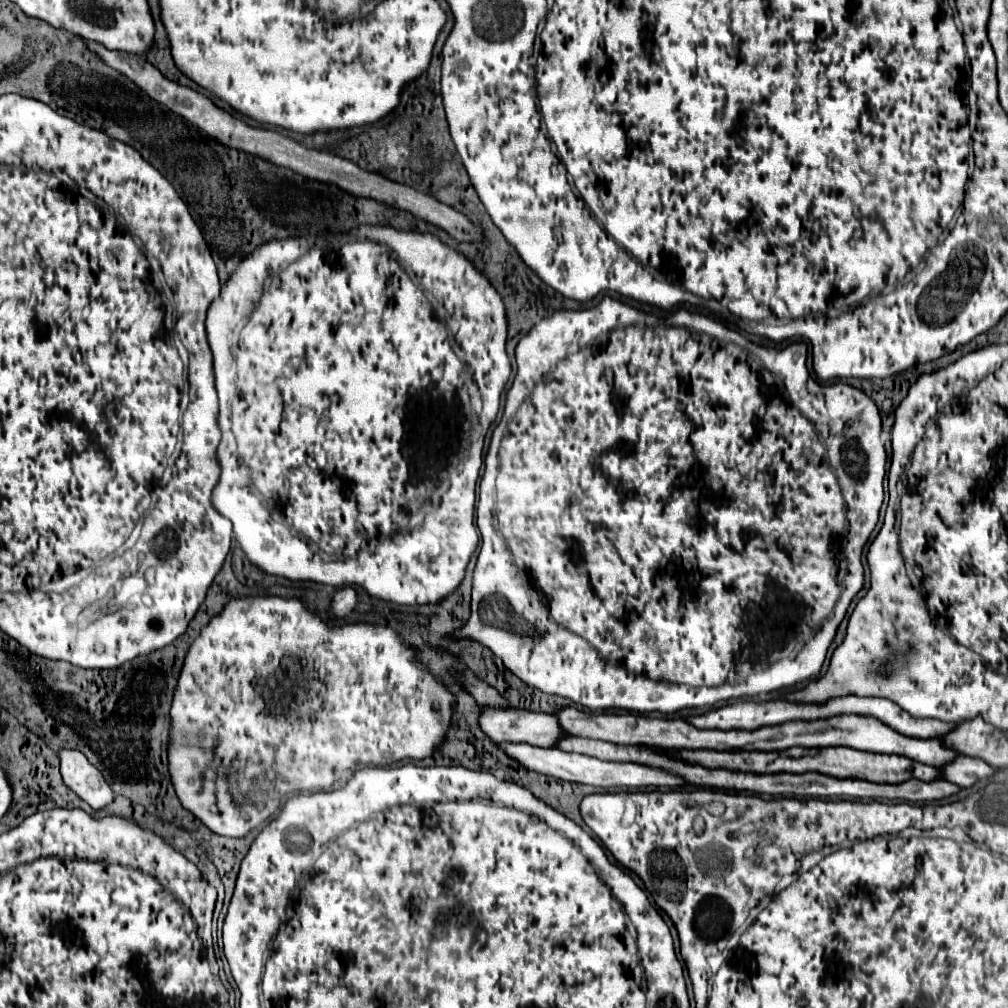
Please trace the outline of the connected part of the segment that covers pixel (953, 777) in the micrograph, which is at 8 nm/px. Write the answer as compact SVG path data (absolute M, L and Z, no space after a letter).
M962 754L956 756L952 762L940 766L938 770L944 780L948 780L956 786L964 786L964 788L970 788L976 780L984 780L994 772L994 768L984 764L982 760L962 756Z

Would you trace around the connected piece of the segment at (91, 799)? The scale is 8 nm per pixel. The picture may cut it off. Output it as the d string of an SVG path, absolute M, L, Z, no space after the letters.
M60 750L60 774L64 784L86 800L94 810L112 802L112 790L100 770L96 770L80 750Z

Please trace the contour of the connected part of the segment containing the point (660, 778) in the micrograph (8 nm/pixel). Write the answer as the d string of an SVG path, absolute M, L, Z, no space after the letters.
M500 744L500 750L510 756L512 760L516 760L520 766L524 766L530 772L538 772L550 778L558 778L558 780L566 780L566 782L578 782L578 784L590 784L590 786L598 786L598 788L618 788L618 786L626 786L626 788L646 788L646 786L682 786L682 780L676 778L674 774L662 772L662 770L654 770L654 768L646 768L640 764L618 764L618 762L604 762L592 756L584 756L584 754L572 754L572 752L562 752L556 748L536 748L530 744Z

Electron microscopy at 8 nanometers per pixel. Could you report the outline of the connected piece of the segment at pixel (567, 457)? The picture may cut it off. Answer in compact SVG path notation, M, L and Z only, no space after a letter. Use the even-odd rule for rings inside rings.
M604 296L604 298L603 298L603 299L602 299L602 300L601 300L601 302L600 302L600 304L598 304L598 306L594 306L594 307L592 307L592 308L589 308L589 309L584 309L584 310L580 310L580 312L574 312L574 310L564 310L564 312L556 312L556 314L554 314L554 316L550 316L550 318L542 318L542 320L540 320L540 322L538 322L538 324L536 324L536 326L534 326L534 328L532 328L532 330L530 330L530 334L526 334L526 336L524 336L524 338L522 338L522 340L520 340L520 342L518 342L518 346L516 346L516 362L518 362L518 374L516 374L516 378L514 378L514 384L512 384L512 388L510 388L510 392L508 392L508 398L506 398L506 408L504 408L504 416L502 416L502 422L500 422L500 424L498 424L498 426L496 426L496 428L494 428L494 434L492 434L492 442L490 442L490 450L488 450L488 454L486 454L486 470L484 470L484 476L482 476L482 482L480 482L480 496L478 496L478 510L476 510L476 518L478 518L478 520L476 520L476 522L478 522L478 528L480 528L480 534L482 534L482 546L480 546L480 554L478 554L478 562L476 562L476 568L474 568L474 588L472 588L472 616L470 616L470 620L468 620L468 622L466 622L466 624L464 624L464 626L462 626L462 628L460 628L460 630L454 630L454 632L452 632L452 634L448 634L448 636L446 636L446 640L468 640L468 638L470 638L470 640L474 640L474 642L480 642L480 644L484 644L484 646L488 646L488 648L490 648L490 650L492 650L492 652L494 652L494 654L496 654L496 656L498 656L498 658L500 658L500 660L502 660L502 662L504 662L504 666L506 666L506 668L508 668L508 670L510 670L510 672L514 672L514 674L516 674L516 676L518 676L518 678L520 678L520 680L524 680L524 682L526 682L526 684L528 684L528 686L534 686L534 688L538 688L538 690L542 690L542 692L546 692L546 694L556 694L556 696L562 696L562 698L568 698L568 700L572 700L572 702L576 702L576 704L582 704L582 706L586 706L586 708L590 708L590 710L600 710L600 708L602 708L602 710L606 710L606 708L626 708L626 710L636 710L636 712L662 712L662 714L672 714L672 712L678 712L678 710L682 710L682 708L694 708L694 706L698 706L698 708L700 708L700 706L712 706L712 704L716 704L716 703L717 703L717 702L720 702L720 700L729 700L729 699L731 699L731 698L740 698L740 696L755 696L755 695L756 695L756 694L757 694L757 695L760 695L760 694L768 694L768 692L772 692L772 690L780 690L780 688L792 688L792 686L794 686L794 684L798 684L798 682L802 682L802 680L806 680L806 678L810 678L810 676L816 676L816 674L818 674L818 672L820 672L820 668L822 668L822 664L824 664L824 658L826 658L826 652L828 652L828 648L830 648L830 644L832 644L832 640L834 640L834 636L836 636L836 628L838 628L838 626L840 626L840 622L842 622L842 620L844 620L844 617L845 617L845 615L846 615L846 613L847 613L847 610L848 610L848 608L849 608L849 606L850 606L850 604L851 604L851 602L852 602L852 600L853 600L853 599L852 599L852 598L854 598L854 596L856 596L856 594L858 594L858 592L860 592L860 590L862 590L862 588L864 588L864 568L862 568L862 562L860 562L860 556L862 556L862 550L864 550L864 544L866 544L866 542L868 542L868 538L870 538L870 534L872 534L872 530L874 530L874 526L876 526L876 522L878 522L878 512L880 512L880 506L882 506L882 500L884 500L884 490L882 490L882 480L884 480L884 472L886 472L886 450L884 450L884 444L882 444L882 442L880 442L880 432L882 432L882 426L880 426L880 414L878 414L878 408L876 408L876 404L874 404L874 402L872 402L872 400L870 400L870 398L868 398L868 396L866 396L866 394L864 394L864 392L860 392L860 390L856 390L856 388L852 388L852 386L848 386L848 384L832 384L832 386L830 386L830 384L820 384L820 382L816 382L816 380L812 380L812 378L810 378L810 374L808 374L808 368L806 368L806 346L804 346L804 344L800 344L800 342L798 342L798 344L790 344L790 346L788 346L788 348L784 348L784 350L766 350L766 348L760 348L760 346L756 346L756 344L750 344L750 350L748 350L748 352L752 352L752 354L756 354L756 356L758 356L758 358L760 358L760 360L762 360L762 364L764 364L764 366L766 366L766 368L768 368L768 370L770 370L770 372L768 372L768 370L766 370L766 368L764 368L764 366L760 366L760 364L754 364L754 358L750 358L750 354L748 354L748 352L746 352L746 350L742 350L742 348L740 348L740 346L736 346L736 344L728 344L728 343L729 343L729 342L733 342L733 343L737 343L737 344L738 344L738 342L740 342L740 340L742 340L742 337L743 337L743 339L744 339L744 336L743 336L743 335L742 335L742 334L740 334L740 333L739 333L739 332L737 332L737 331L735 331L735 330L732 330L732 329L730 329L730 328L728 328L728 327L727 327L727 326L725 326L725 325L724 325L724 324L722 324L722 323L720 323L720 322L718 322L718 321L715 321L715 320L714 320L714 319L712 319L712 318L710 318L710 317L708 317L708 316L706 316L706 315L703 315L703 314L699 314L699 313L696 313L696 312L691 312L691 311L689 311L689 310L687 310L687 309L685 309L685 308L680 308L680 309L679 309L679 310L678 310L678 311L677 311L677 312L676 312L676 313L675 313L675 312L673 312L673 313L671 313L671 314L670 314L670 315L669 315L669 316L668 316L668 317L667 317L667 319L666 319L666 324L668 324L668 325L672 325L672 326L652 326L652 324L654 324L654 316L650 316L650 314L644 314L644 312L638 312L638 310L634 310L634 308L630 308L630 306L624 306L624 304L625 304L625 303L624 303L624 302L621 302L621 301L619 301L619 300L617 300L617 299L615 299L615 298L613 298L613 297L610 297L610 296ZM772 374L774 374L774 376L776 376L776 378L778 378L778 380L780 380L780 382L782 382L782 384L784 384L784 386L786 386L786 390L788 390L788 394L790 394L790 400L792 400L792 402L790 402L790 400L788 400L788 398L786 398L786 390L784 390L784 386L782 386L782 384L780 384L780 386L778 386L778 384L776 384L776 378L774 378L774 376L772 376ZM844 500L846 500L846 520L848 520L848 544L846 544L846 542L847 542L847 537L846 537L846 532L844 532ZM776 590L788 590L788 592L790 592L790 594L792 594L792 596L798 596L798 598L800 598L800 600L802 600L802 604L804 604L804 606L802 606L802 604L800 604L800 606L766 606L766 604L768 604L768 600L772 600L772 596L774 596L774 592L776 592ZM492 594L498 594L498 596L502 596L502 598L504 598L504 600L506 600L506 602L508 602L508 604L506 604L506 610L508 610L508 614L514 614L514 620L510 620L510 618L508 618L508 620L506 620L506 618L504 618L504 616L502 616L502 622L500 622L500 624L494 624L494 614L492 614L492 608L490 608L490 604L488 604L488 602L490 602L490 600L486 600L486 598L488 598L488 596L492 596ZM552 618L554 618L554 620L556 620L556 622L558 622L558 624L550 624L550 623L551 623L551 620L552 620Z

